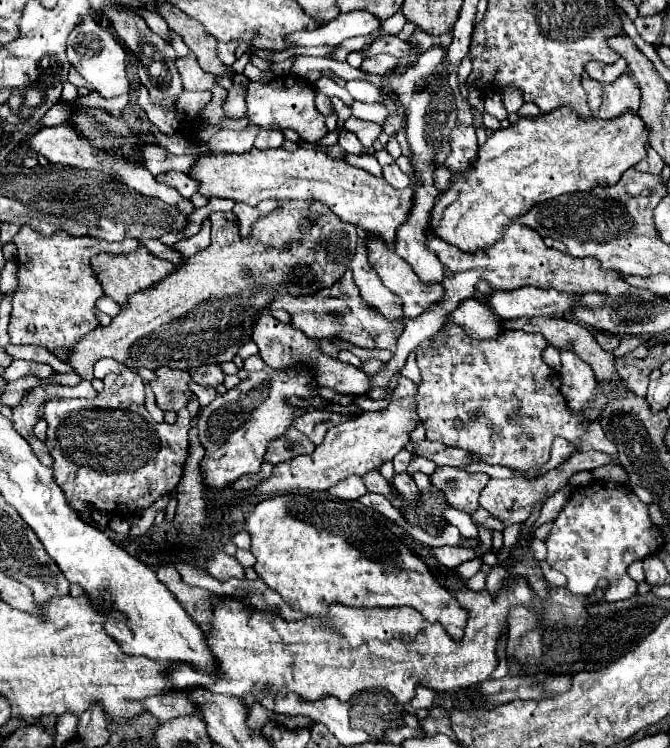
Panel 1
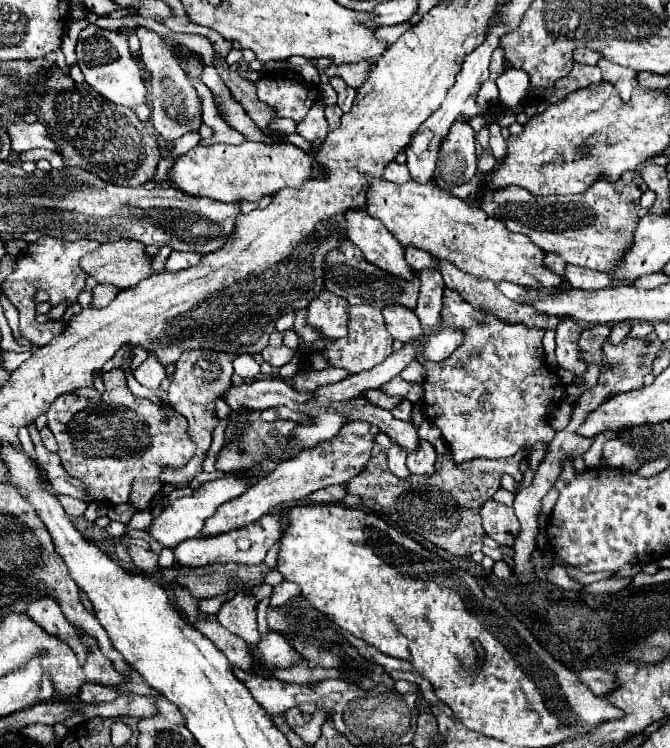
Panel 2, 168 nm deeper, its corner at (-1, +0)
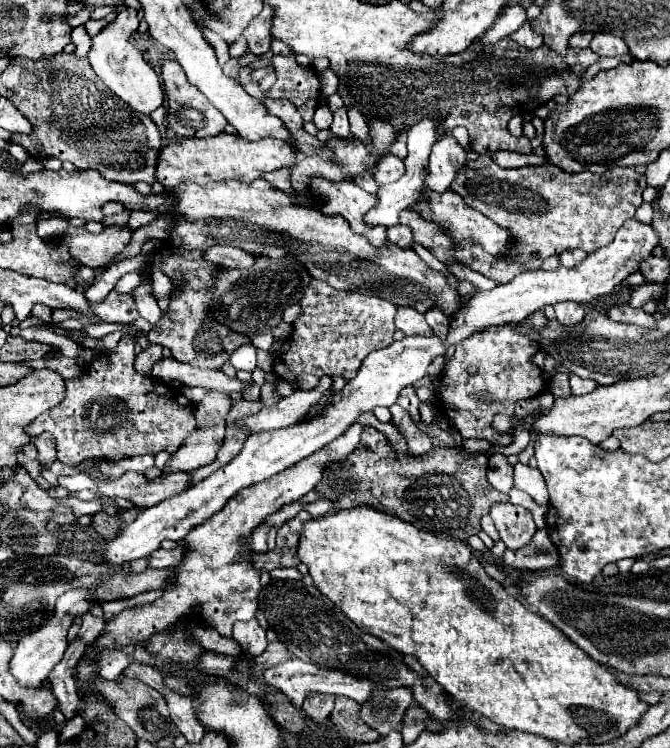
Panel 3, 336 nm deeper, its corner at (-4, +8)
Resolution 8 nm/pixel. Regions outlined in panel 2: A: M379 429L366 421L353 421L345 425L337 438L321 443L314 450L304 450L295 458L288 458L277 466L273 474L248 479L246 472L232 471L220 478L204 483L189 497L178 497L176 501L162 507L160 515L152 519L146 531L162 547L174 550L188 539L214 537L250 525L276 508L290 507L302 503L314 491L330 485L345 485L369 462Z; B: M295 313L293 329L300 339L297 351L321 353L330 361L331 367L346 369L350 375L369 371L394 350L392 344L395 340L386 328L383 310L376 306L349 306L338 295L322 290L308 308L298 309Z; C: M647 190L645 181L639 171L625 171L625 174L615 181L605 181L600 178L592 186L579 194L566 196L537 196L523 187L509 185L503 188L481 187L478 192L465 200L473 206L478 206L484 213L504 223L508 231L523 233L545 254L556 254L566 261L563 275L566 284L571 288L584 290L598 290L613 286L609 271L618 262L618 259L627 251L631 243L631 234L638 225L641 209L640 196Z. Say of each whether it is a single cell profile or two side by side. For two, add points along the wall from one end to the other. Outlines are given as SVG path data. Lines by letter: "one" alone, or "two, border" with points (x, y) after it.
A: two, border (260, 477), (250, 489), (224, 502), (204, 522), (200, 535)
B: two, border (348, 305), (347, 331), (342, 337), (335, 338), (322, 333), (307, 322), (307, 308)
C: two, border (566, 264), (578, 264), (608, 274)

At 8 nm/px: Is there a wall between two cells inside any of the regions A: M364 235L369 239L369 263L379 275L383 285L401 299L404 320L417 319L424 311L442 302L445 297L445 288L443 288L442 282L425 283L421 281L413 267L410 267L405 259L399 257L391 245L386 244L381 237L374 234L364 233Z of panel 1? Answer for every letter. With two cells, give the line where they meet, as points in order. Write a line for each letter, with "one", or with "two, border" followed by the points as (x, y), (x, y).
A: one

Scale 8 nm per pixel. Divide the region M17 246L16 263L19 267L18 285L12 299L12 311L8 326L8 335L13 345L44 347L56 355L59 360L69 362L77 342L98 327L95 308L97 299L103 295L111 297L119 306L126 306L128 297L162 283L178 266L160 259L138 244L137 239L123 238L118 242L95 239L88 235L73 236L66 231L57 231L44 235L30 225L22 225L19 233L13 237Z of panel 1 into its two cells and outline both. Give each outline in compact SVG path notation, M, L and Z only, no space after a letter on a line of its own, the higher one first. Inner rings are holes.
M22 225L13 237L17 246L18 285L12 299L8 335L13 345L44 347L59 360L69 362L77 342L98 327L95 308L105 292L90 260L97 254L126 255L138 248L138 240L118 242L73 236L66 231L44 235L30 225Z
M138 244L138 248L126 255L97 254L90 260L93 270L100 279L103 292L111 297L119 306L126 306L128 297L154 287L156 283L162 283L162 279L169 277L177 270L178 266L160 259L147 250L144 245Z

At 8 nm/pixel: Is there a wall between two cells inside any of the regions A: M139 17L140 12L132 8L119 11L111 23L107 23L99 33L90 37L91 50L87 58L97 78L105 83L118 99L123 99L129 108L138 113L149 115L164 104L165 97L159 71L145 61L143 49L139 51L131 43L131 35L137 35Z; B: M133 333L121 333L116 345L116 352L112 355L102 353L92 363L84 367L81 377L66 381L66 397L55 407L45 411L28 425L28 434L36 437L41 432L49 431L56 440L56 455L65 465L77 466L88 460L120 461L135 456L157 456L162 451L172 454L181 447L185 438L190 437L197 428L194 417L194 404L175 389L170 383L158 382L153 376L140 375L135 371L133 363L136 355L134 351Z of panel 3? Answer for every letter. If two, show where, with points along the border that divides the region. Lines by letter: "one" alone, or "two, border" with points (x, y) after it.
A: one
B: one

